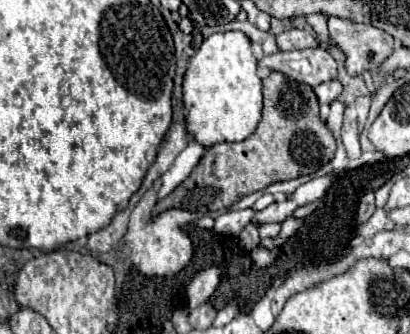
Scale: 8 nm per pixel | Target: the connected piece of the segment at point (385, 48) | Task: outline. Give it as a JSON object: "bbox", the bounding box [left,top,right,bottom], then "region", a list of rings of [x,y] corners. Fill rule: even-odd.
{"bbox":[328,17,394,75],"region":[[[328,17],[328,31],[332,41],[342,49],[342,53],[346,55],[346,71],[350,75],[360,75],[366,69],[374,69],[380,63],[384,63],[384,59],[392,53],[394,49],[394,37],[390,37],[386,31],[380,31],[374,25],[366,25],[366,23],[356,23],[350,21],[346,17]]]}

